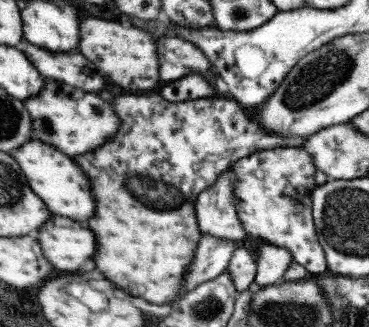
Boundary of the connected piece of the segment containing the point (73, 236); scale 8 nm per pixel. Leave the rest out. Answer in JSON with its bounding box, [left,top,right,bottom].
[36,216,96,272]

